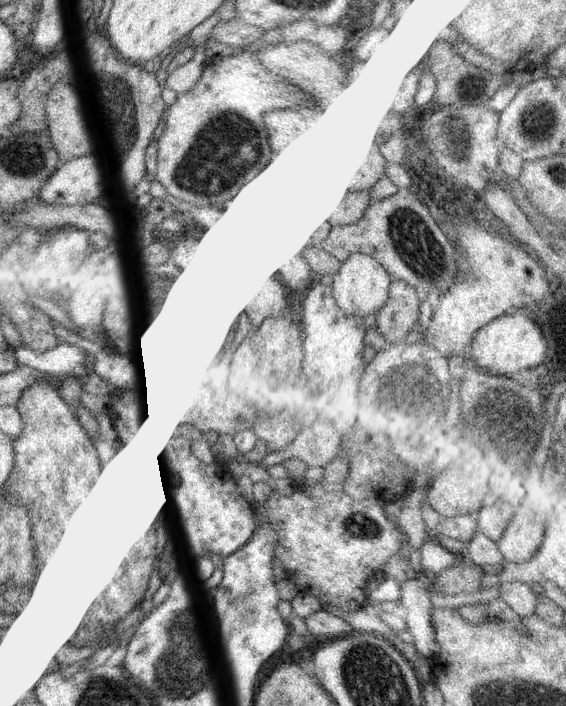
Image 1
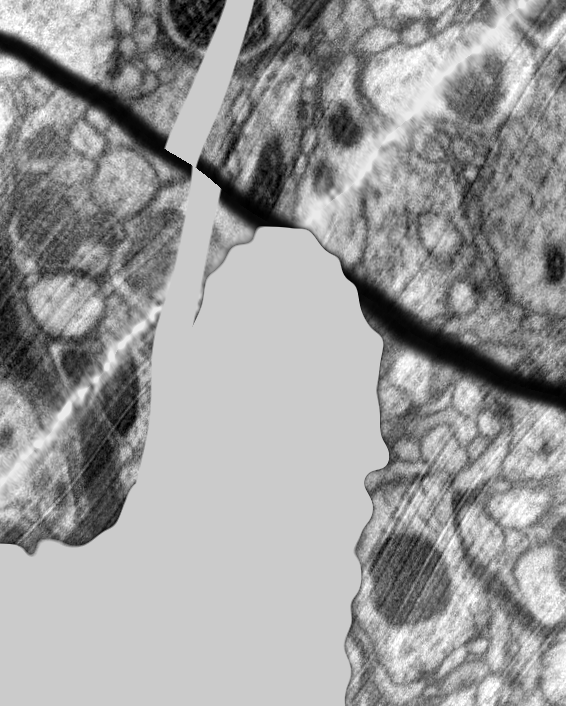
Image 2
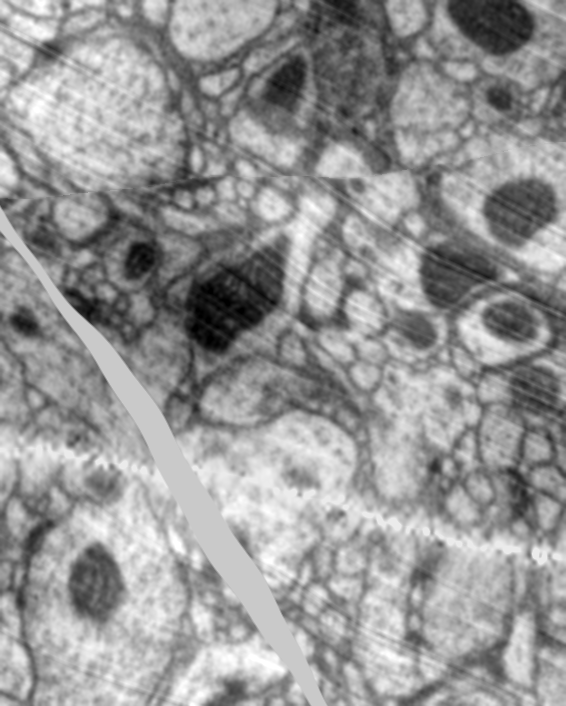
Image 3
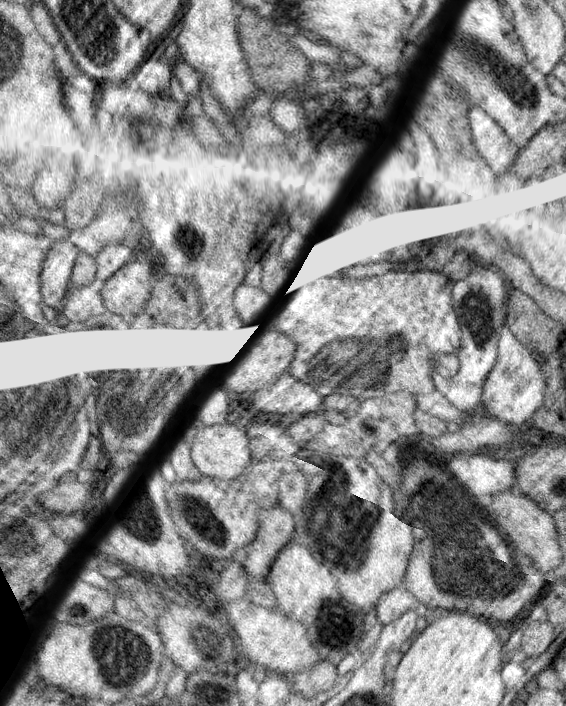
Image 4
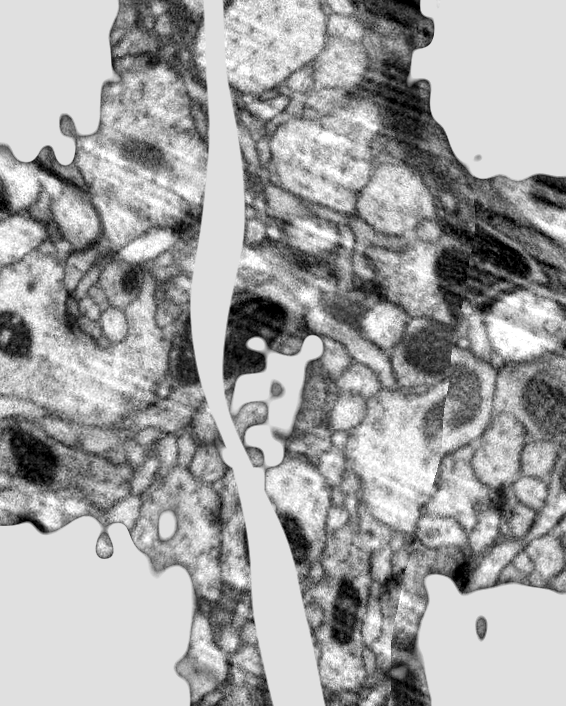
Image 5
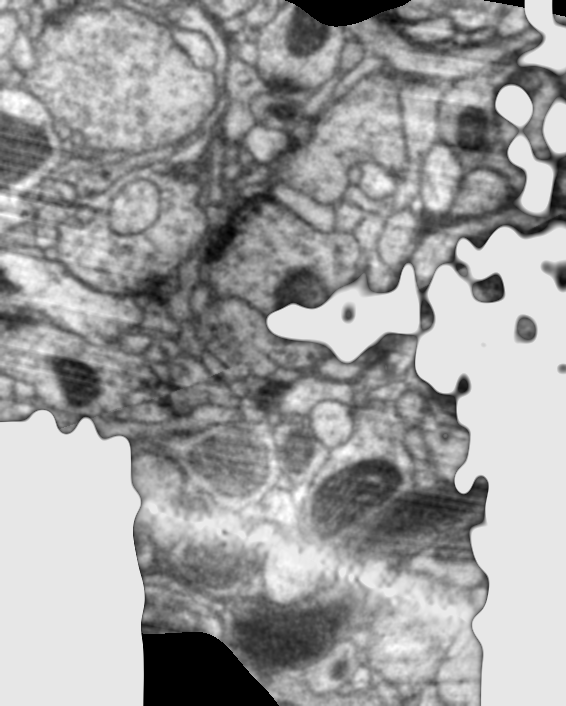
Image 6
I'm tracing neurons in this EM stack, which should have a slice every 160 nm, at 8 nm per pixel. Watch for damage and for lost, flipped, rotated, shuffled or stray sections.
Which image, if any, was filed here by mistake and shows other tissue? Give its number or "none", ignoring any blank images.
none

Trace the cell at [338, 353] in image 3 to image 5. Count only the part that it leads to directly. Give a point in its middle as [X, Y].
[331, 354]

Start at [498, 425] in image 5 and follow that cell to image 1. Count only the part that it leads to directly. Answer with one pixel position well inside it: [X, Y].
[460, 491]

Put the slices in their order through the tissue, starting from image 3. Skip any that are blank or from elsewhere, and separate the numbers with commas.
3, 5, 2, 6, 1, 4

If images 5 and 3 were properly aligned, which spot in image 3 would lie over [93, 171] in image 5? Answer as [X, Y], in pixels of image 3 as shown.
[62, 153]

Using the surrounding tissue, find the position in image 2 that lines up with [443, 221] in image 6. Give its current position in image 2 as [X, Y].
[459, 515]

